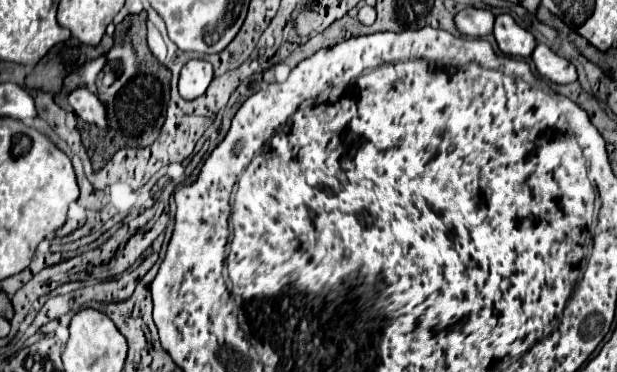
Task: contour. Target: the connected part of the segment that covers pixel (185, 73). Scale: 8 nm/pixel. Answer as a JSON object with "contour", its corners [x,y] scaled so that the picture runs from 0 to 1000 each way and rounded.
{"contour":[[[311,159],[298,175],[292,196],[292,223],[288,223],[292,255],[298,266],[318,266],[334,250],[344,212],[347,212],[347,185],[340,180],[340,169],[331,159]]]}

